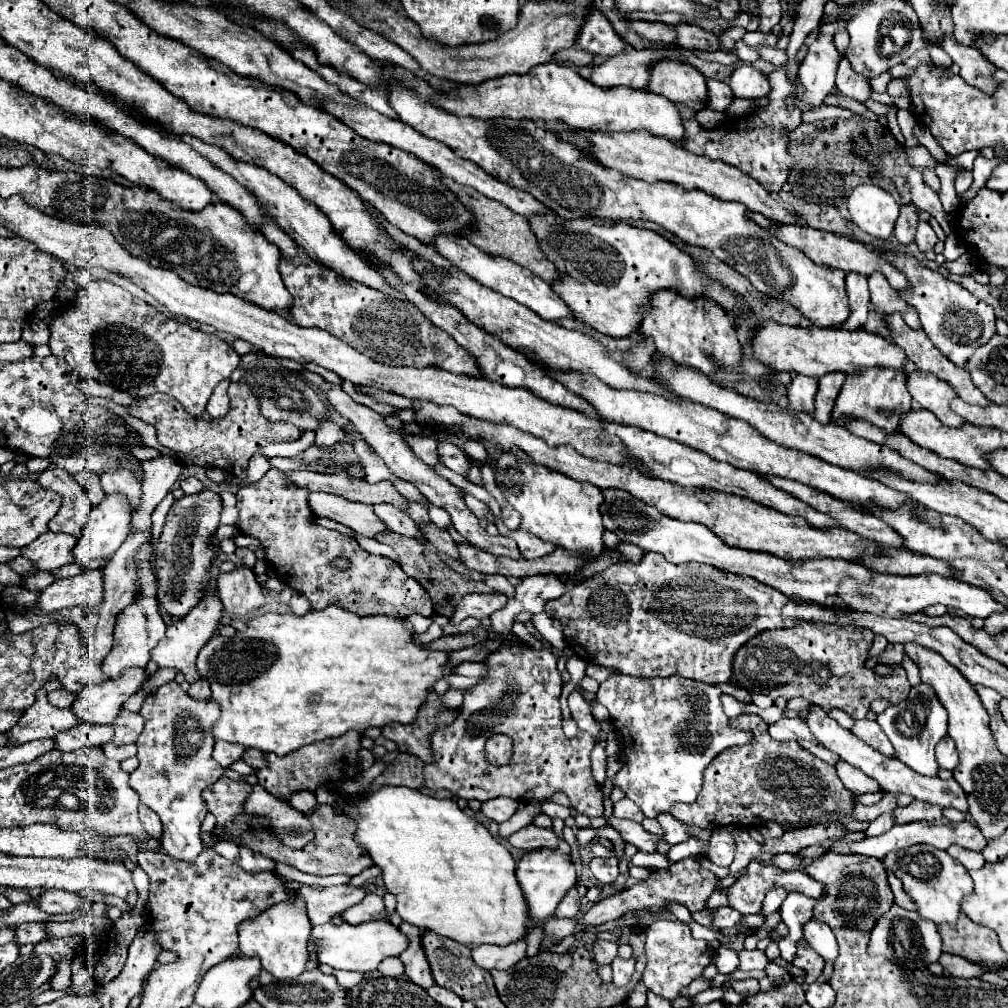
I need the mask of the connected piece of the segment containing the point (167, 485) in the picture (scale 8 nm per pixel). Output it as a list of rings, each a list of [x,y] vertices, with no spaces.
[[[157,456],[153,460],[145,460],[141,466],[145,472],[143,500],[139,502],[139,512],[135,512],[131,520],[131,532],[151,530],[151,512],[167,496],[167,492],[183,472],[183,462],[173,456]]]

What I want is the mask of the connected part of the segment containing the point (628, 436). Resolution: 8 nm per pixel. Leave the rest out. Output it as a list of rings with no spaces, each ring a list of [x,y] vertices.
[[[605,424],[607,434],[619,436],[625,446],[629,448],[629,452],[633,454],[633,458],[641,460],[645,464],[645,468],[653,470],[659,478],[667,480],[667,482],[675,482],[681,486],[697,486],[697,488],[711,488],[711,490],[719,490],[719,492],[727,492],[727,494],[737,494],[743,498],[749,498],[761,506],[773,508],[777,512],[789,514],[789,516],[803,516],[809,524],[817,526],[817,528],[831,528],[835,526],[835,520],[831,520],[831,516],[815,512],[809,504],[803,504],[801,500],[797,500],[795,496],[787,494],[787,492],[779,492],[775,486],[771,486],[765,478],[761,478],[755,472],[747,472],[741,468],[735,468],[727,462],[717,462],[709,456],[705,456],[699,450],[693,450],[685,444],[679,444],[675,440],[667,440],[663,436],[657,436],[653,432],[635,428],[635,426],[623,426],[623,424]]]

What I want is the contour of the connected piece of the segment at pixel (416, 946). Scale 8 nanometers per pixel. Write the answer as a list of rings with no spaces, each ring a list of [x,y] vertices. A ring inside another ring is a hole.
[[[401,922],[399,928],[403,930],[403,934],[409,940],[409,948],[399,956],[401,962],[405,964],[405,974],[417,986],[429,988],[431,984],[435,984],[435,980],[433,980],[433,974],[431,974],[427,956],[423,952],[423,944],[421,944],[423,930],[421,928],[415,928],[413,924],[407,924],[407,922]]]

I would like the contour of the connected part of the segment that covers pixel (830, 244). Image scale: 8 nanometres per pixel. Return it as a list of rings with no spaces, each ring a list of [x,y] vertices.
[[[747,210],[747,218],[751,222],[755,222],[755,224],[759,224],[761,228],[769,228],[771,234],[775,234],[785,244],[801,250],[807,258],[811,258],[819,266],[839,268],[843,272],[861,272],[865,276],[869,276],[871,272],[877,272],[879,270],[887,278],[887,282],[891,284],[891,288],[895,288],[895,290],[909,288],[907,278],[895,266],[891,266],[887,260],[883,260],[879,254],[875,254],[871,248],[867,248],[861,242],[851,242],[845,236],[837,236],[837,234],[831,234],[831,232],[825,232],[825,230],[817,230],[817,228],[811,228],[807,224],[779,224],[779,222],[771,222],[771,220],[767,222],[763,214],[755,214],[755,212],[749,212],[749,210]]]

